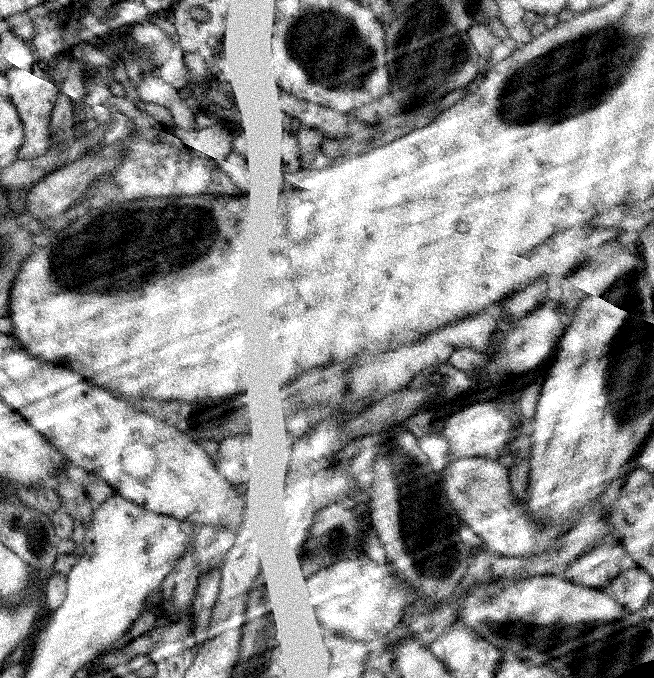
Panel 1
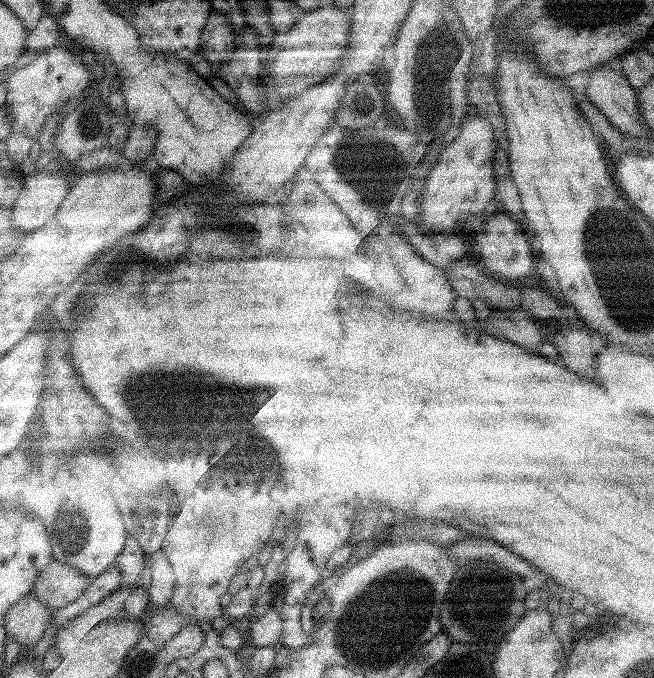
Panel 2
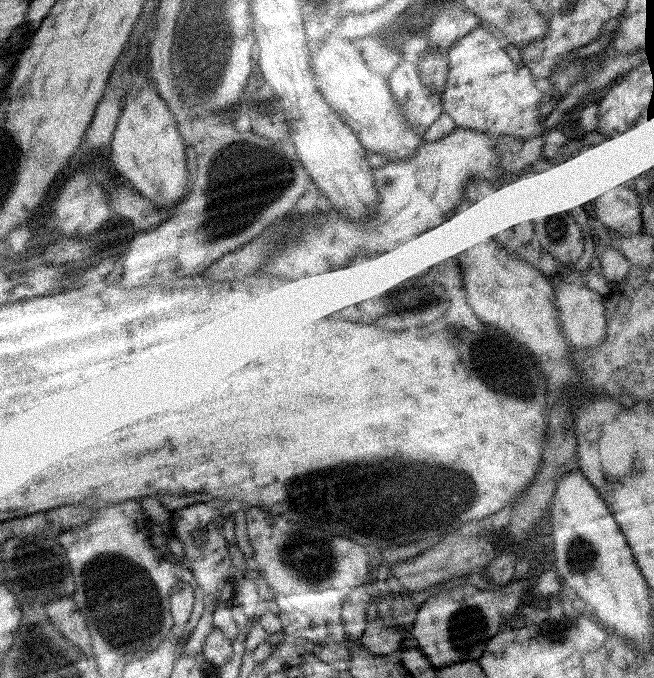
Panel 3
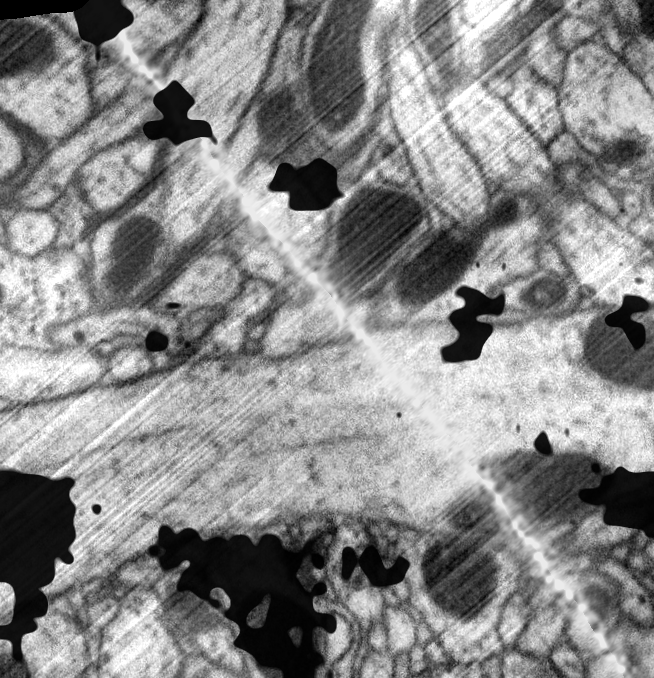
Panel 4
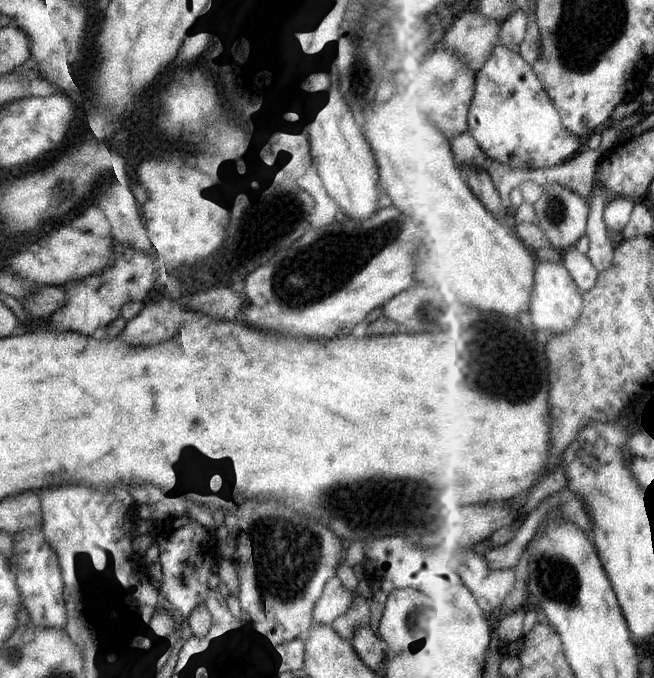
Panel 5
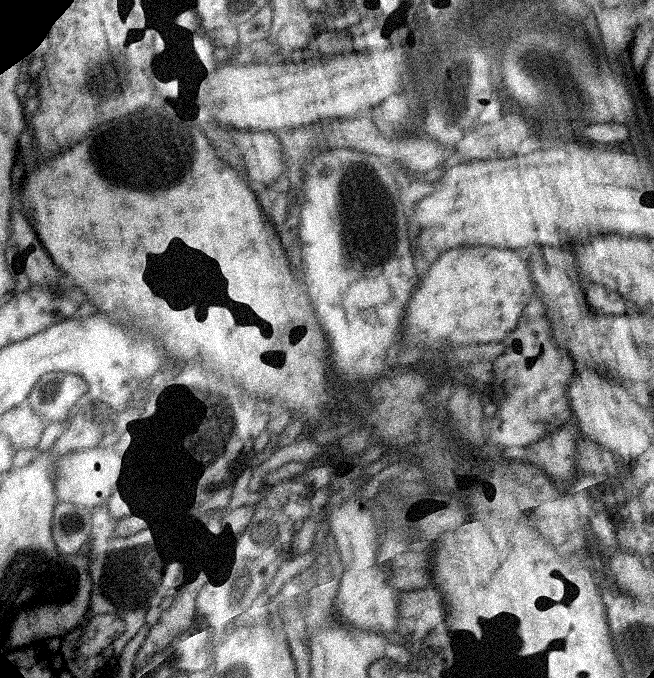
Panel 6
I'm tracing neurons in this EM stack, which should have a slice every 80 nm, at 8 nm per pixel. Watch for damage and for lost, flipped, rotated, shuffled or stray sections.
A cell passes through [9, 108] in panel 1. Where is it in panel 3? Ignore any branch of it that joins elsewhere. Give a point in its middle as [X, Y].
[456, 625]

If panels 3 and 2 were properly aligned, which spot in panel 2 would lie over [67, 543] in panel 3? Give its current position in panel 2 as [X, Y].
[455, 567]

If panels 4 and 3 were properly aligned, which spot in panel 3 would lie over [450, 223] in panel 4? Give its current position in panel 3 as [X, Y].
[323, 192]

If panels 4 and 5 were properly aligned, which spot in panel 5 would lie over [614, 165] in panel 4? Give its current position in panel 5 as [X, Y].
[512, 177]

